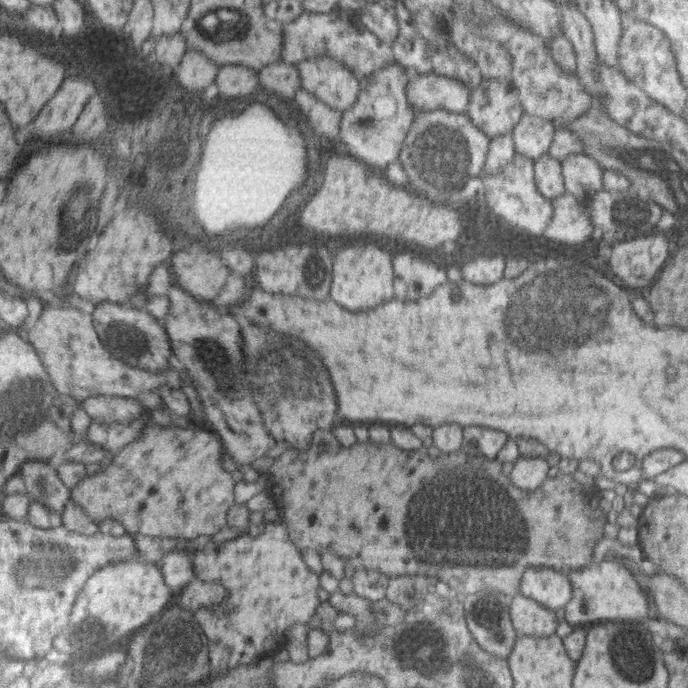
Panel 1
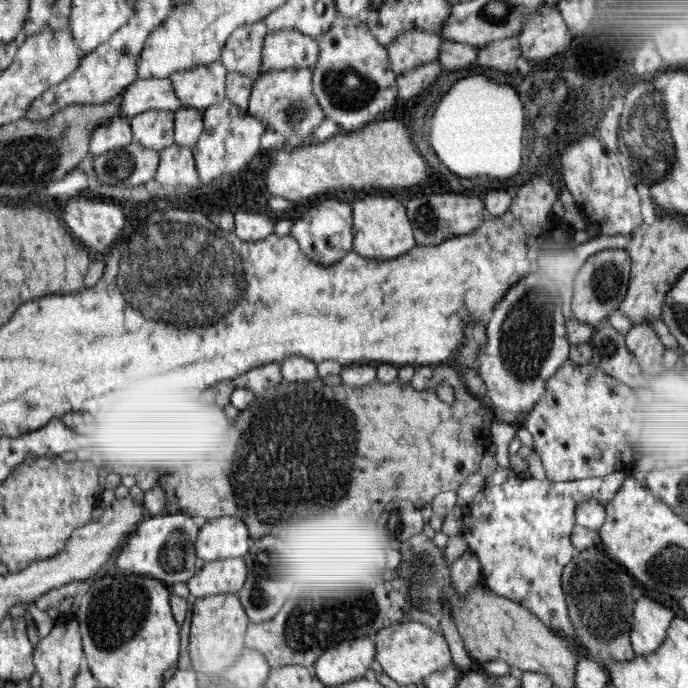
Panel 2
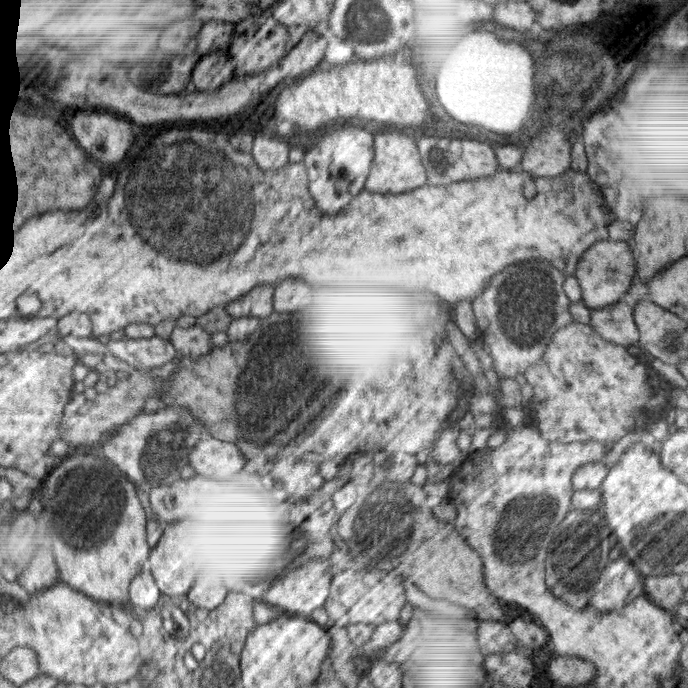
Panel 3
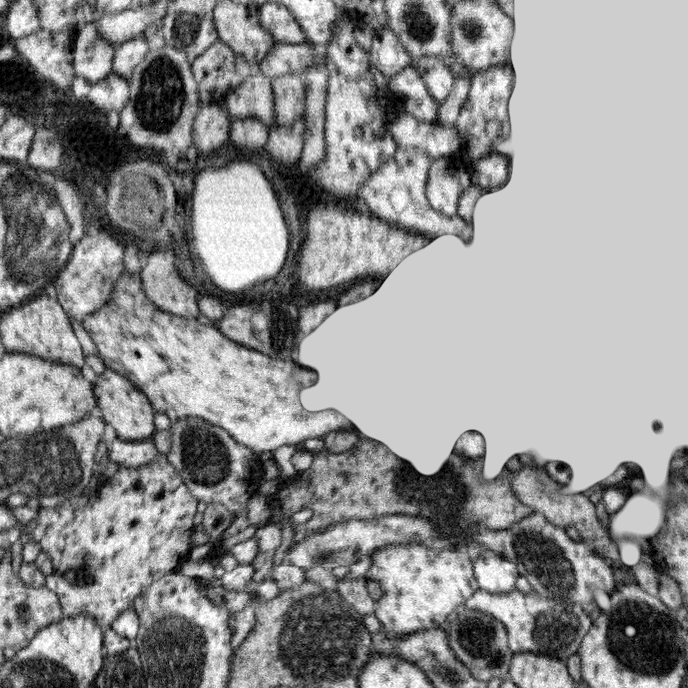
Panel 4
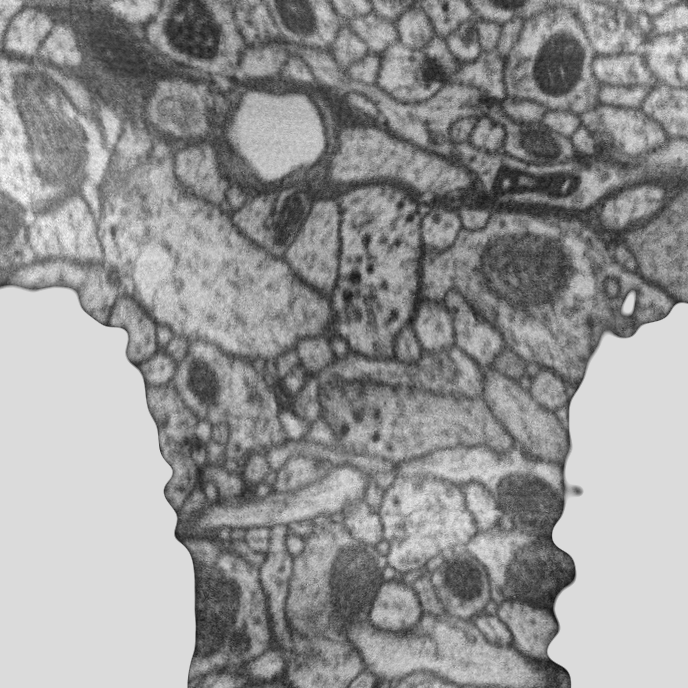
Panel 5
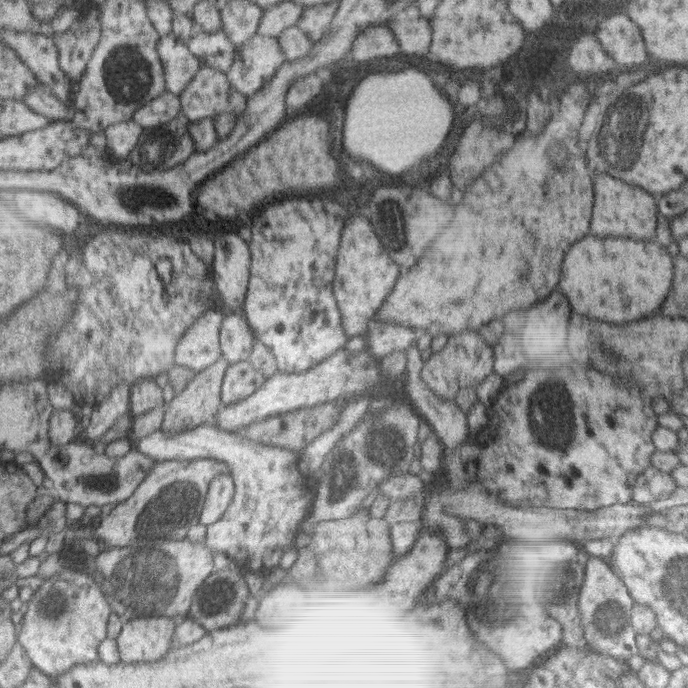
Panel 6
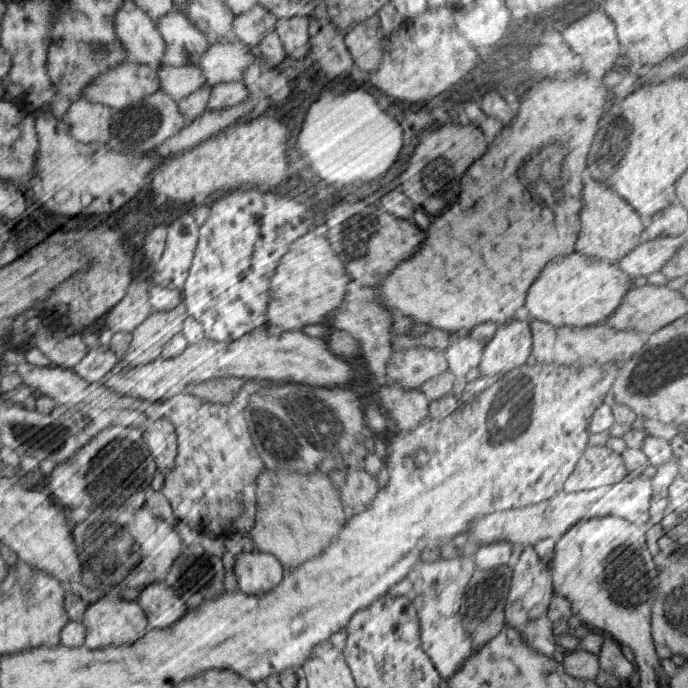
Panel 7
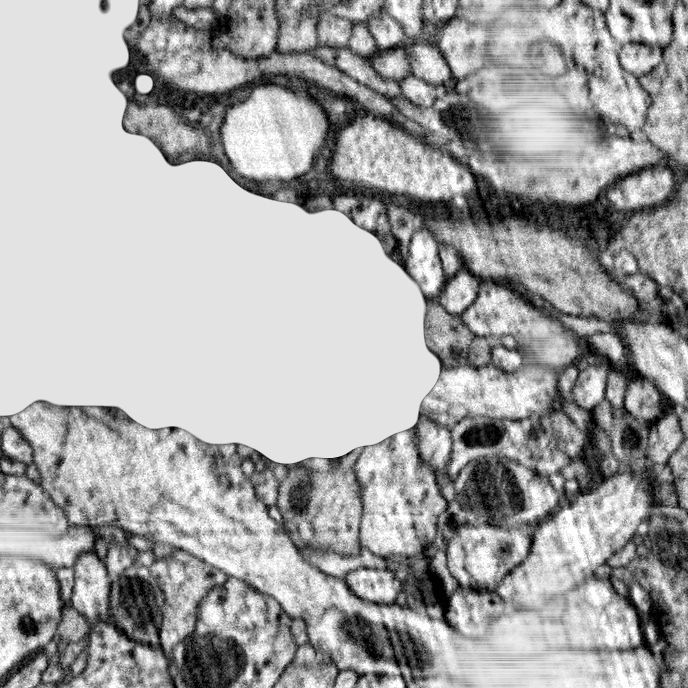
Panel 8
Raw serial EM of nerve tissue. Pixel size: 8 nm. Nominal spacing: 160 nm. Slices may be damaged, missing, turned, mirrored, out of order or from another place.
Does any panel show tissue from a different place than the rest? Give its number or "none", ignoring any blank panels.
none

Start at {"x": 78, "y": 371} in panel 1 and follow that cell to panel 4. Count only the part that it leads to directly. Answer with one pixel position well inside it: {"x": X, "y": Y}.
{"x": 43, "y": 328}

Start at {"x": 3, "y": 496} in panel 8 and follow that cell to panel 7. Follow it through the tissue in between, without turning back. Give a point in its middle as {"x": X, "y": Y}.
{"x": 597, "y": 467}

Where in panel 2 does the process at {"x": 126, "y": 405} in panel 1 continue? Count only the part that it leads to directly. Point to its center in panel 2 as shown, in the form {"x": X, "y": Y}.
{"x": 641, "y": 340}

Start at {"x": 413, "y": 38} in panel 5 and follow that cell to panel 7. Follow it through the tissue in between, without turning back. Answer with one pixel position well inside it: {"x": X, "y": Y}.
{"x": 209, "y": 13}

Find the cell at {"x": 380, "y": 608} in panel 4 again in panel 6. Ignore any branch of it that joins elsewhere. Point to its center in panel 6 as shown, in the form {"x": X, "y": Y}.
{"x": 274, "y": 490}

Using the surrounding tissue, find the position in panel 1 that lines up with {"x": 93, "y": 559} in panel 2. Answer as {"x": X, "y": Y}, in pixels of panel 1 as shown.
{"x": 653, "y": 596}

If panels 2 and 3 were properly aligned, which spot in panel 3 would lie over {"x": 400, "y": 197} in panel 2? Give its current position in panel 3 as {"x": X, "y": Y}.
{"x": 415, "y": 137}

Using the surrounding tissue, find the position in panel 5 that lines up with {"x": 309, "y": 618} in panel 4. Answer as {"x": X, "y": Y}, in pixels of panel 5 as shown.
{"x": 336, "y": 575}

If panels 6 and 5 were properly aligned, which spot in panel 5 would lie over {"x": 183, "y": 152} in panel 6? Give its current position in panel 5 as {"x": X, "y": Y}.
{"x": 491, "y": 142}

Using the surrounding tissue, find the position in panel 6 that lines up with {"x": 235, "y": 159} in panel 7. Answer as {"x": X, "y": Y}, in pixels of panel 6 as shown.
{"x": 269, "y": 166}

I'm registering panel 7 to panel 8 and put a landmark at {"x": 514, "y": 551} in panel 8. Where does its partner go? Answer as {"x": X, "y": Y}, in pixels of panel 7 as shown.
{"x": 109, "y": 537}

